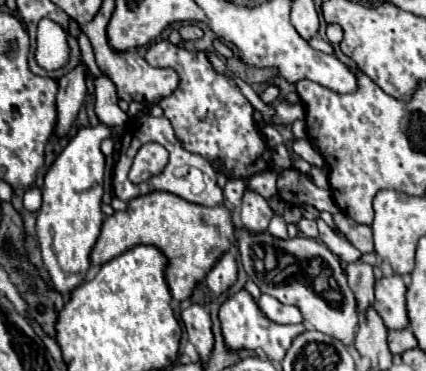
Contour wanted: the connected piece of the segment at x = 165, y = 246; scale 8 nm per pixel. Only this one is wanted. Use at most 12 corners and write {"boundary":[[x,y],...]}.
{"boundary":[[152,191],[104,219],[92,267],[160,249],[176,301],[234,237],[224,205]]}

